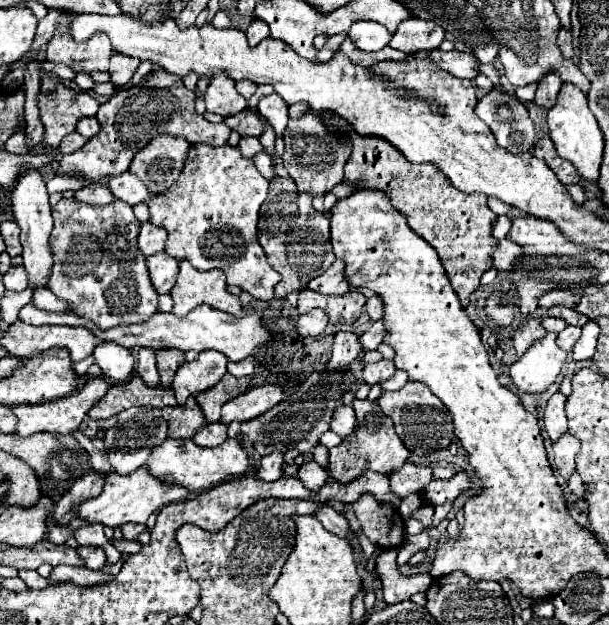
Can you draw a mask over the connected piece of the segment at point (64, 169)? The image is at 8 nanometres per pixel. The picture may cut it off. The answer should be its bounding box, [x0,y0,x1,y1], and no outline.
[57,69,231,183]

